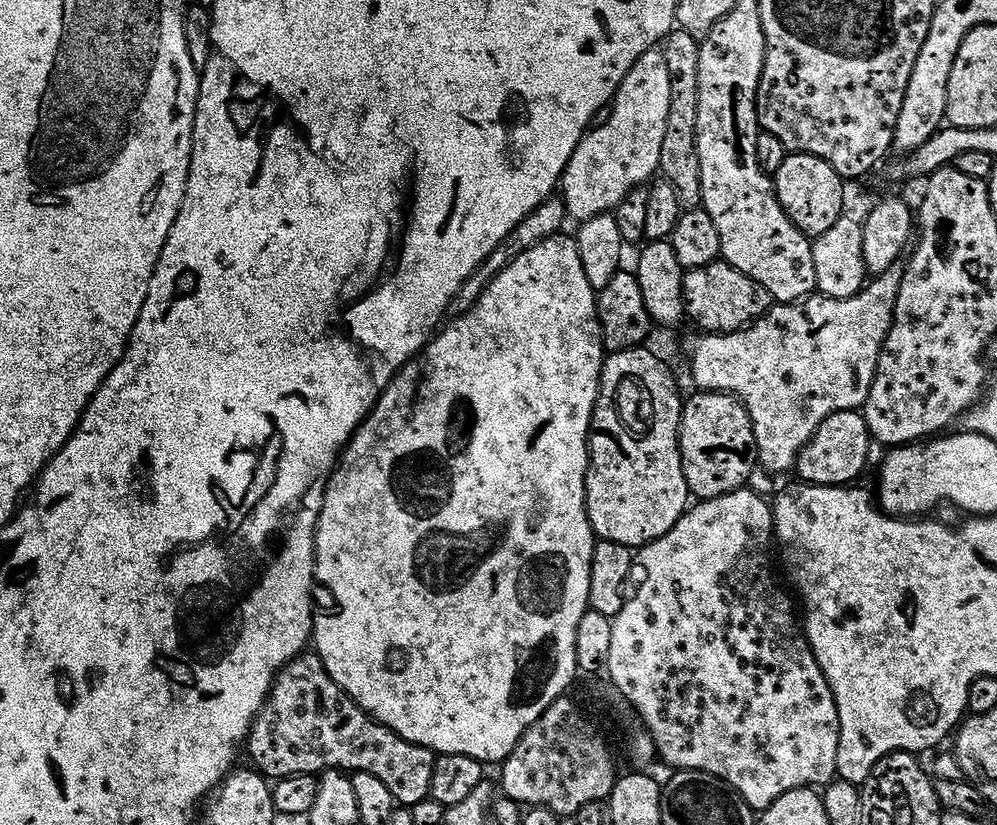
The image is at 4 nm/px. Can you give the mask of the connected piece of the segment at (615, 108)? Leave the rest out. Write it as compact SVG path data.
M650 50L642 54L630 74L626 74L610 105L608 121L601 128L593 127L575 148L571 158L576 164L567 163L572 168L572 176L576 176L576 184L568 188L568 192L572 192L568 200L572 200L572 208L580 212L575 223L605 215L627 194L628 188L644 184L652 175L657 175L673 106L672 78L665 53Z

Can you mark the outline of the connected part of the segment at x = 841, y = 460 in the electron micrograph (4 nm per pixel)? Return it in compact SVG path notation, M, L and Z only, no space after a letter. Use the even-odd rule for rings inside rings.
M859 411L839 412L837 416L831 416L812 437L811 444L800 453L798 461L798 472L805 476L808 484L834 484L837 486L852 486L864 472L868 464L868 455L872 452L873 437L868 430L868 423L864 421Z

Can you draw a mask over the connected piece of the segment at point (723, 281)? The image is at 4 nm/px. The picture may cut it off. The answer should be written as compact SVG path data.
M713 262L706 265L703 270L692 270L684 277L684 298L686 301L686 316L693 320L698 327L704 328L708 334L723 334L726 332L739 332L760 319L774 301L772 295L761 284L754 282L746 274L742 274L737 268L732 268L726 262Z

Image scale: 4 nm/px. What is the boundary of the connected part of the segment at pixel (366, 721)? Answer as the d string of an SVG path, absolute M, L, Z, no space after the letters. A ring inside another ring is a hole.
M325 665L320 676L326 676L324 684L328 684L332 692L328 692L328 688L324 688L324 692L312 692L312 688L280 692L280 685L274 683L263 706L256 704L260 710L252 724L250 745L255 760L260 762L259 769L269 779L277 780L329 770L357 772L373 768L375 775L386 782L397 805L415 806L429 799L437 753L403 740L373 719L354 698L354 701L345 698L337 679ZM276 696L296 696L296 704L284 708L284 704L276 704ZM300 700L308 700L308 704L300 704Z

